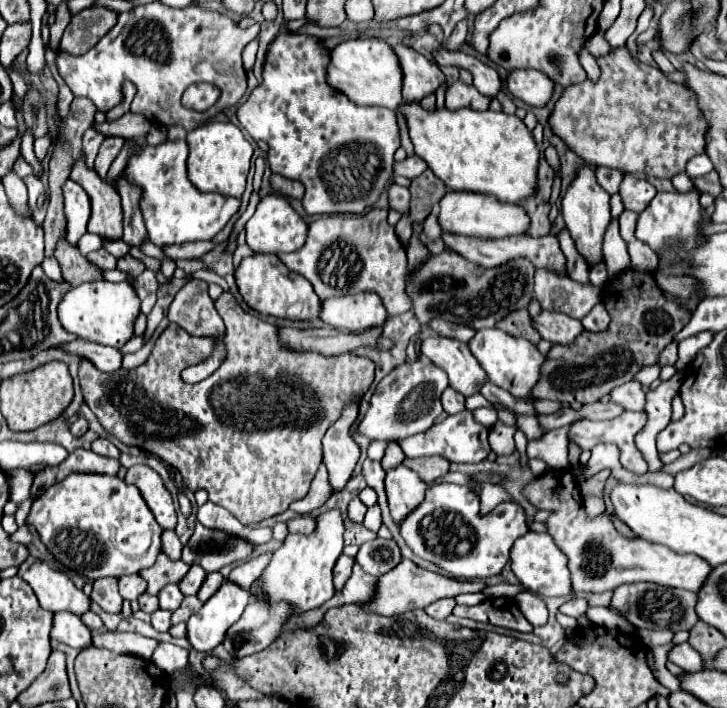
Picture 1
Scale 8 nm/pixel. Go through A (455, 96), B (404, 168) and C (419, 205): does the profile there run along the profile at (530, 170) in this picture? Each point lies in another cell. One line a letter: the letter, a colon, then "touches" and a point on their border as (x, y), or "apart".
A: touches (466, 107)
B: touches (423, 159)
C: touches (438, 178)

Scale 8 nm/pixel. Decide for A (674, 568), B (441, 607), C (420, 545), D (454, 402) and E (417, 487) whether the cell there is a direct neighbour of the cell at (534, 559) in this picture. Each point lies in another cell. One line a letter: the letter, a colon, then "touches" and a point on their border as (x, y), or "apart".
A: touches (567, 558)
B: apart
C: touches (514, 544)
D: apart
E: apart

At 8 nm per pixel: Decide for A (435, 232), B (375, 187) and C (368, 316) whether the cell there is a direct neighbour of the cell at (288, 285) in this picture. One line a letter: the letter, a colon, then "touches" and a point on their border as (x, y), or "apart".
A: apart
B: apart
C: touches (321, 308)

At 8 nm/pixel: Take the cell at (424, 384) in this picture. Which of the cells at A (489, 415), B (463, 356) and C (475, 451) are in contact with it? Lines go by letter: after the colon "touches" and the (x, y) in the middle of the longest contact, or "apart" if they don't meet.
A: apart
B: touches (437, 366)
C: touches (418, 434)

